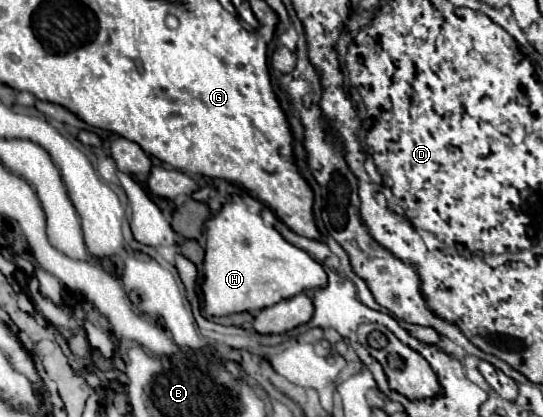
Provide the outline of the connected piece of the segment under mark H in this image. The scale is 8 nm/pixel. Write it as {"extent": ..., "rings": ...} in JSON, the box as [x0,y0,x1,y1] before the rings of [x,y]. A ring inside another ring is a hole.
{"extent":[201,200,327,316],"rings":[[[231,200],[205,220],[205,260],[201,300],[209,316],[233,312],[257,312],[275,302],[327,286],[323,266],[305,250],[289,244],[273,226],[265,226],[259,214],[247,210],[241,200]]]}

